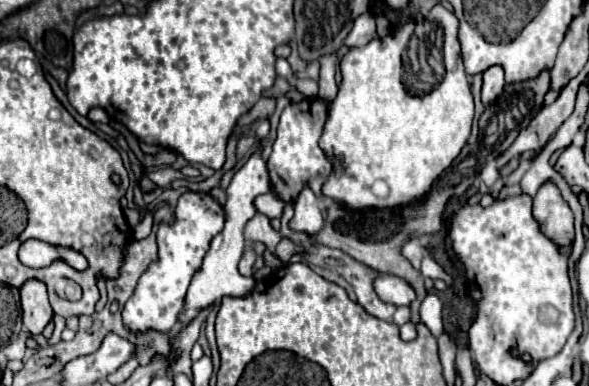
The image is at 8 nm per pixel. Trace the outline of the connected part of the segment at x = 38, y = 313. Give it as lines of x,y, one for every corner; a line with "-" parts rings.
33,279
21,287
21,307
23,307
23,325
31,331
31,335
43,333
43,329
51,321
53,309
47,299
47,289
41,281

